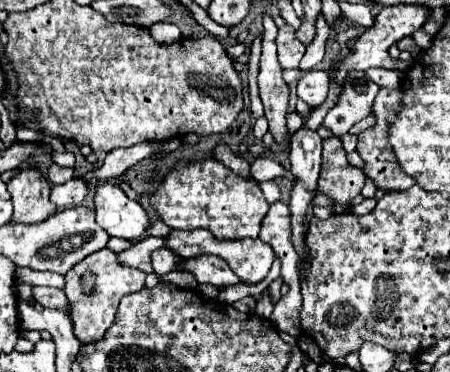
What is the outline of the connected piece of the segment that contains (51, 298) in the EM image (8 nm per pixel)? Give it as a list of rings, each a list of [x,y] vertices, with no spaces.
[[[32,287],[34,291],[34,301],[42,303],[48,309],[62,309],[66,315],[70,315],[70,303],[64,295],[62,289],[54,287]]]

